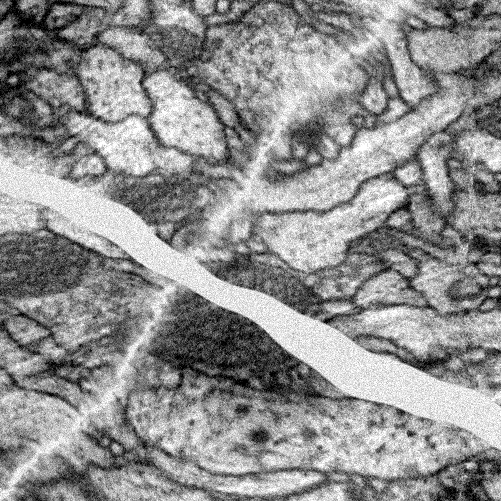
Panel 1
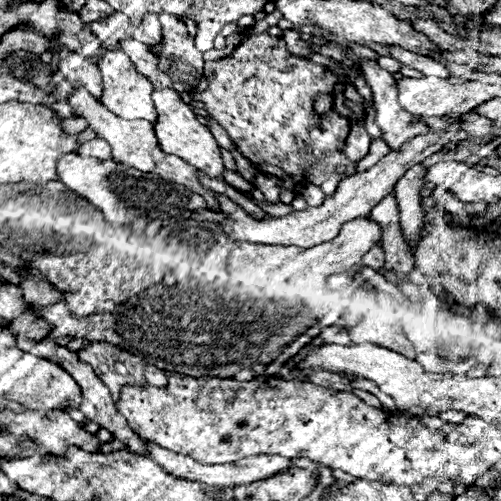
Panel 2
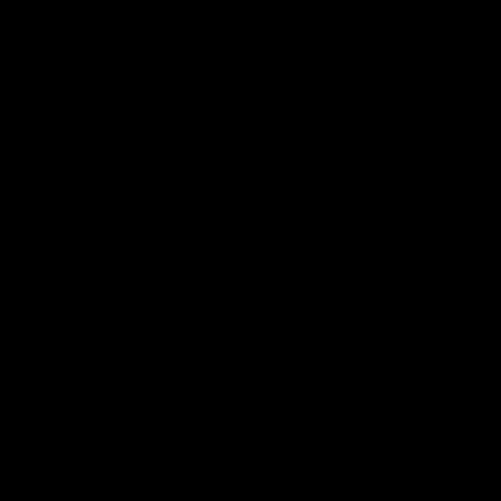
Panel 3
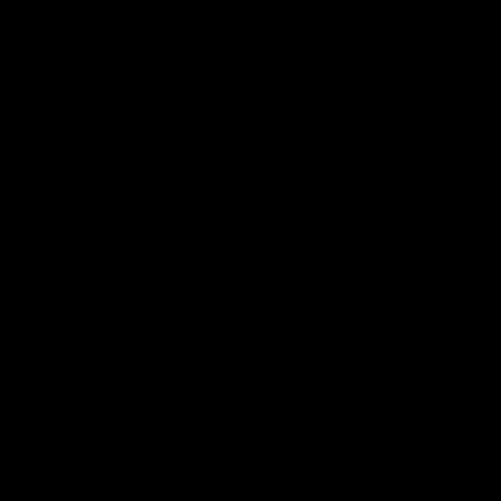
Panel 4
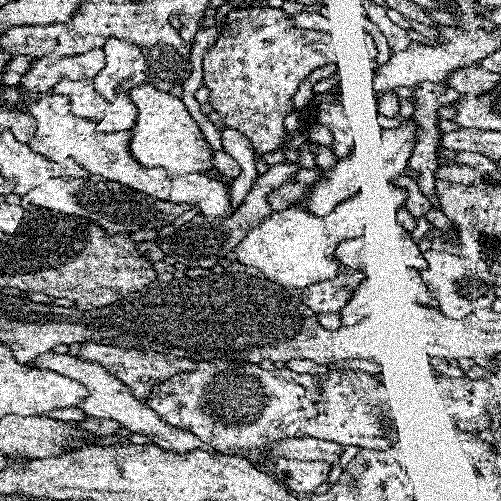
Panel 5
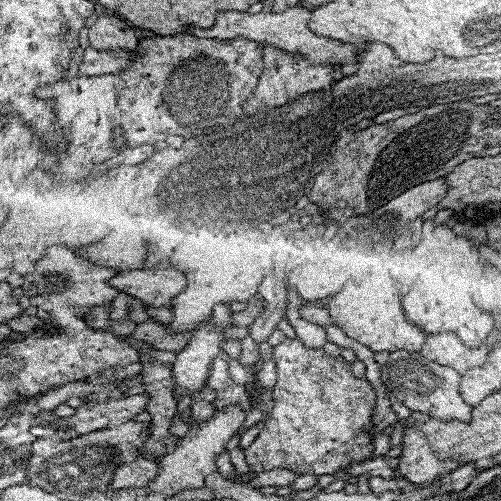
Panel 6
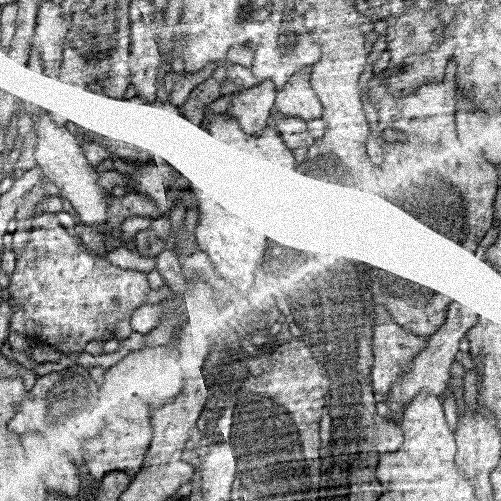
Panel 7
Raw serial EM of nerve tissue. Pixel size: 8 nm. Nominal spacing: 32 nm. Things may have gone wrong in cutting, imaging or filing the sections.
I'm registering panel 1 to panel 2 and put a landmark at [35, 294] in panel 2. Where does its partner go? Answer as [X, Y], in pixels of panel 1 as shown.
[21, 333]

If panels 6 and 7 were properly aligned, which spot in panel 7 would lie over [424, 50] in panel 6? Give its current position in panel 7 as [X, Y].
[390, 479]

